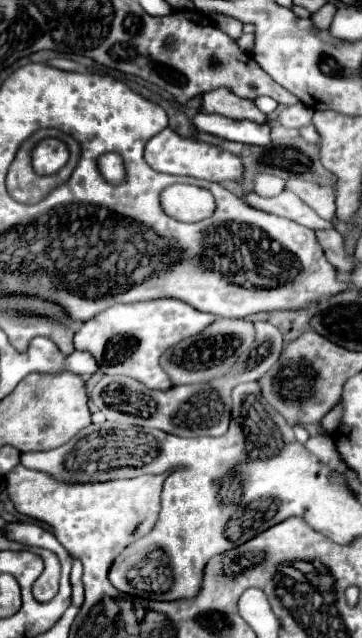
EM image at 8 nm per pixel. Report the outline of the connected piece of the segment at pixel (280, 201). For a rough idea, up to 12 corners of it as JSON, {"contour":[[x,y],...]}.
{"contour":[[293,191],[263,199],[249,193],[245,201],[267,213],[291,219],[313,231],[333,229]]}

